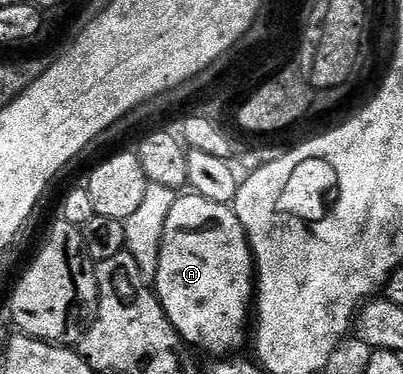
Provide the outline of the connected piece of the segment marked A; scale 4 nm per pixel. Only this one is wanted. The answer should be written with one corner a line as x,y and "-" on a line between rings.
195,194
183,195
177,195
174,206
170,206
170,218
166,218
154,291
168,321
175,326
177,337
185,345
193,344
204,352
213,352
213,357
224,358
235,353
232,351
246,340
244,323
247,320
249,323
250,309
254,304
254,257
248,247
248,235
236,217
235,207
210,202
210,198

